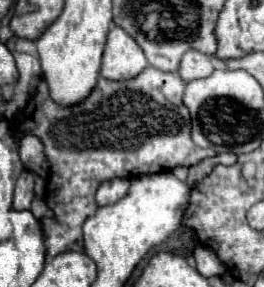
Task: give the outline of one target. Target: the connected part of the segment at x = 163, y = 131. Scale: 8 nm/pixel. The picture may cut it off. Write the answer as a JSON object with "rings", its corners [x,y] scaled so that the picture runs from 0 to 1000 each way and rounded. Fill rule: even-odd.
{"rings":[[[553,237],[477,286],[379,272],[356,321],[311,362],[265,376],[197,355],[167,279],[144,293],[136,328],[61,411],[61,446],[68,425],[98,432],[98,467],[152,481],[189,564],[174,711],[205,753],[159,760],[182,906],[265,871],[311,878],[303,794],[371,732],[356,683],[386,634],[447,613],[508,620],[667,578],[735,578],[811,544],[811,523],[758,516],[727,495],[720,397],[682,348],[689,328],[689,272],[667,251],[614,251],[598,237]]]}

